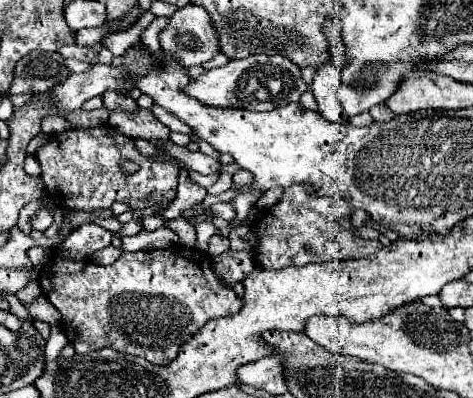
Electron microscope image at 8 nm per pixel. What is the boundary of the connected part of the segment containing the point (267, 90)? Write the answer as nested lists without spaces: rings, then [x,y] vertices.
[[[258,53],[246,59],[228,61],[224,67],[206,71],[198,79],[192,79],[184,91],[196,97],[198,101],[214,107],[242,107],[252,111],[272,111],[290,101],[298,101],[300,95],[308,89],[310,87],[302,79],[302,69],[296,63],[290,63],[290,59],[286,59],[284,55]]]

